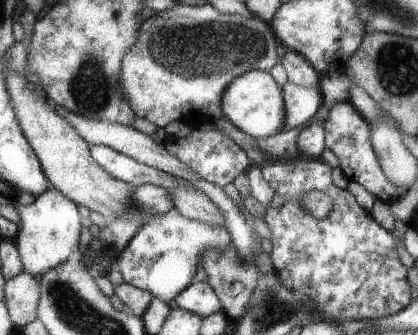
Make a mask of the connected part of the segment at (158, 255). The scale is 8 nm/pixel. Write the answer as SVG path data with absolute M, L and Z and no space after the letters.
M167 212L157 215L150 224L141 227L114 262L126 284L151 292L153 297L169 303L192 283L200 257L205 250L224 248L231 243L232 236L225 228Z

